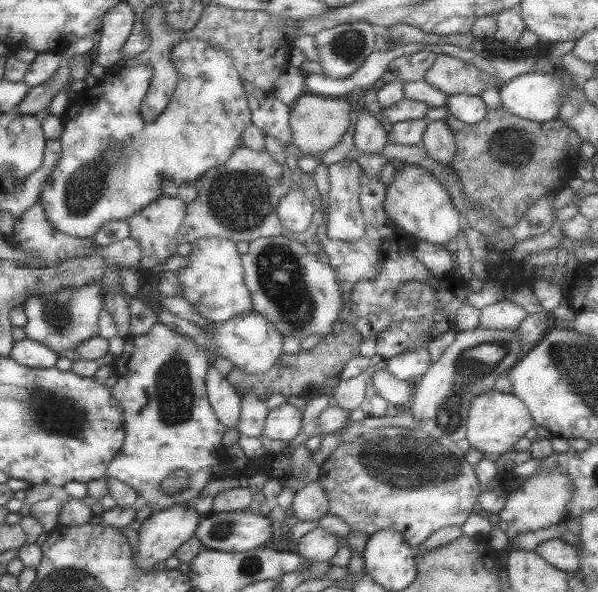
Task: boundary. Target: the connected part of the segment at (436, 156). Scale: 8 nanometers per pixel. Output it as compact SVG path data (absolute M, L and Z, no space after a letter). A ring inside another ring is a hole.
M443 120L427 122L420 145L429 159L442 165L449 164L455 155L452 132Z

